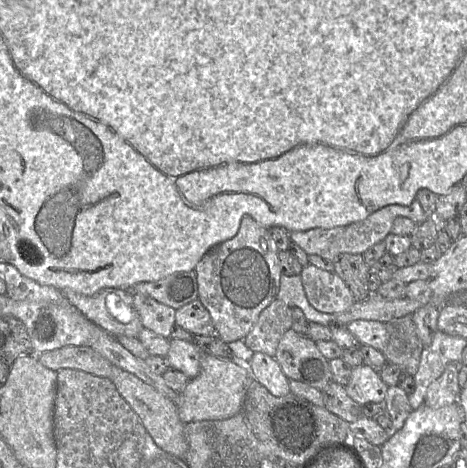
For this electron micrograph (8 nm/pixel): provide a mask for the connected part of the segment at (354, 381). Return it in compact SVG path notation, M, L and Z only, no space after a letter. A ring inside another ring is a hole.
M362 364L352 368L350 380L345 386L348 396L359 405L385 401L388 386L379 373Z

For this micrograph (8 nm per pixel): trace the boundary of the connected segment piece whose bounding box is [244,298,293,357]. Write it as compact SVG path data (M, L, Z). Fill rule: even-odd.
M276 298L260 313L244 342L253 352L274 357L282 336L292 328L292 323L292 308Z

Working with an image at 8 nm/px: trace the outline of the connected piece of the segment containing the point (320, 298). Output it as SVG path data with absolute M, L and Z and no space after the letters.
M308 264L300 276L309 303L320 312L341 313L355 303L352 292L335 272Z

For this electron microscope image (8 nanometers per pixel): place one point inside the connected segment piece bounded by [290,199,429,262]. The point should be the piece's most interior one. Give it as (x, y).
(356, 238)

